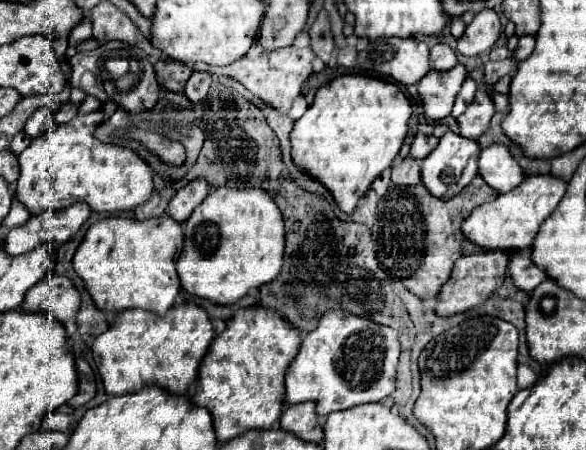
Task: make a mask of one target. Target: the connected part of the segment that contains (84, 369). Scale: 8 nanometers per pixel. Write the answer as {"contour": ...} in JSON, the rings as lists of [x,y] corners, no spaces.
{"contour":[[[76,358],[76,374],[78,374],[78,392],[72,400],[68,400],[68,404],[72,408],[78,408],[82,404],[86,404],[94,394],[96,394],[96,384],[94,384],[94,372],[88,366],[86,360]]]}

